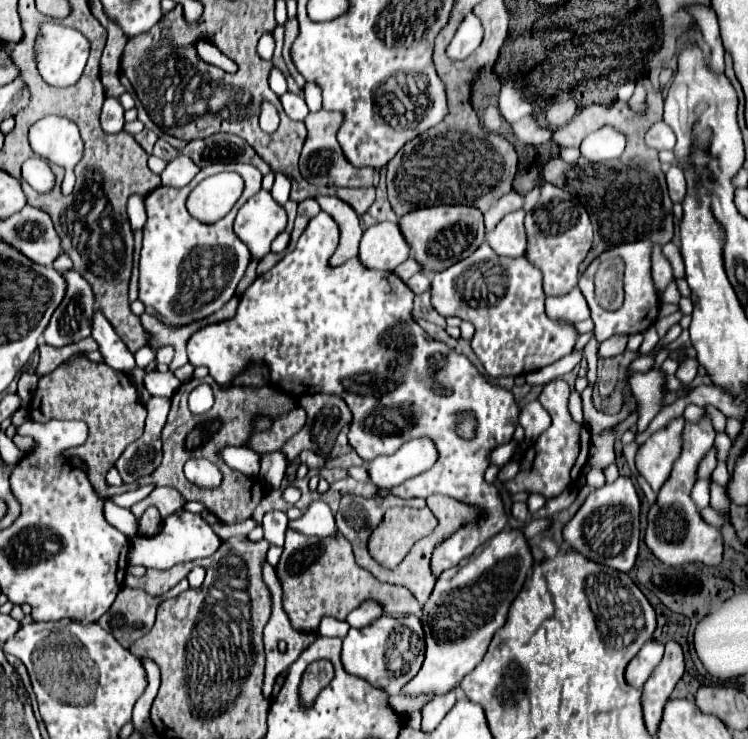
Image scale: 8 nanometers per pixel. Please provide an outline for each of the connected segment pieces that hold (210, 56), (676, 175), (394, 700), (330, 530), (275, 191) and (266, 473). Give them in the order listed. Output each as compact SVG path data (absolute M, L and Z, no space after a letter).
M199 40L199 42L197 42L197 54L199 54L205 62L209 62L209 64L225 70L225 72L235 72L235 70L237 70L237 64L235 64L231 58L227 58L227 56L225 56L215 44L211 44L211 42Z
M673 164L669 168L669 172L665 174L667 178L667 188L669 188L669 196L673 202L681 202L683 196L685 196L685 176L683 176L683 170Z
M427 694L427 696L389 696L387 702L391 704L393 710L403 715L413 710L421 711L423 706L432 699L433 696L431 696L431 694Z
M323 500L311 502L307 512L299 520L289 520L289 528L305 534L305 536L335 536L337 524L329 510L329 506Z
M275 174L275 184L271 188L271 194L281 206L289 200L289 178L285 174Z
M277 450L277 452L271 452L271 454L265 454L261 458L261 482L265 486L271 486L273 490L279 490L281 486L281 480L285 476L285 468L287 468L287 460L285 456Z

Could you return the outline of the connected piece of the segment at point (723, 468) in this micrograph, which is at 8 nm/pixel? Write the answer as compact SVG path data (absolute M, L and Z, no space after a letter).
M718 461L715 470L712 473L712 479L719 485L725 487L730 479L728 466L722 461Z

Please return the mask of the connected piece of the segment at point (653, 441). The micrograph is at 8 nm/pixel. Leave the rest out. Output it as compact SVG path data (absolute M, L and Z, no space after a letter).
M677 418L667 424L667 428L655 432L637 452L637 470L649 482L649 486L659 492L661 486L669 480L673 462L679 454L671 454L671 440L679 440L685 420Z

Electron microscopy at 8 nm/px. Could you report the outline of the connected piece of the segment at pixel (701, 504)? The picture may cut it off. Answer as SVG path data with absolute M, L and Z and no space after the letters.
M693 486L691 498L697 504L697 508L705 508L709 504L709 486Z

